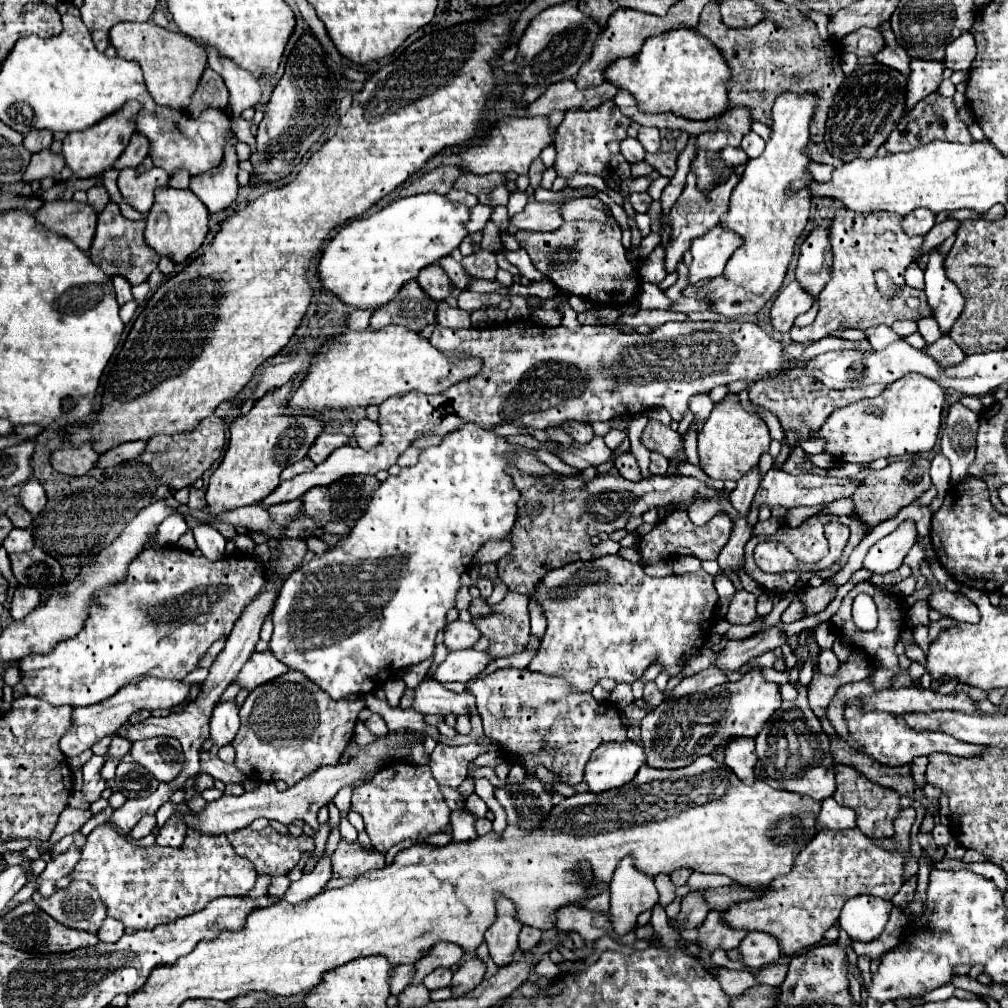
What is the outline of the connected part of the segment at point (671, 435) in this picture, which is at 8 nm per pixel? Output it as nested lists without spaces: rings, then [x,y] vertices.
[[[648,420],[646,428],[640,436],[640,442],[648,450],[656,450],[656,452],[664,454],[666,458],[674,458],[680,448],[680,434],[658,420]]]

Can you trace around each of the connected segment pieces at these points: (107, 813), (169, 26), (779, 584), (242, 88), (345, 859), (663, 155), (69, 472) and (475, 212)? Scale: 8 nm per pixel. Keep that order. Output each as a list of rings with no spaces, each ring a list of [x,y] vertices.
[[[108,806],[103,812],[92,816],[87,823],[82,827],[82,833],[84,836],[88,836],[90,832],[98,825],[108,821],[108,818],[112,815],[114,809]]]
[[[157,7],[154,12],[156,12],[156,14],[151,16],[151,20],[154,20],[158,26],[162,26],[162,28],[166,28],[166,30],[174,30],[174,32],[178,32],[176,24],[174,24],[174,22],[168,18],[168,14],[166,14],[164,10]]]
[[[754,536],[750,540],[750,544],[746,544],[746,572],[752,580],[756,580],[764,590],[768,592],[796,592],[804,588],[802,580],[808,580],[806,572],[782,572],[782,574],[766,574],[762,572],[754,558],[752,558],[752,550],[756,548],[756,544],[760,544],[762,540],[758,540],[758,536]]]
[[[206,46],[206,50],[208,50],[208,66],[224,78],[224,82],[230,90],[232,116],[240,116],[242,110],[258,106],[260,96],[262,96],[258,80],[252,74],[248,74],[246,70],[242,70],[240,66],[236,66],[232,60],[228,60],[220,52],[216,52],[216,48]]]
[[[340,840],[338,848],[332,854],[334,876],[360,876],[370,870],[378,870],[386,866],[386,858],[382,852],[372,848],[364,848],[358,842]]]
[[[676,150],[672,152],[656,152],[656,154],[646,154],[646,162],[654,164],[656,172],[666,176],[666,178],[672,178],[674,172],[676,172],[676,160],[678,160],[678,154]]]
[[[86,442],[80,448],[62,448],[50,454],[50,464],[56,472],[66,476],[84,476],[98,460],[98,454],[92,450],[92,444]]]
[[[478,204],[470,210],[470,220],[468,220],[468,234],[474,234],[474,232],[482,232],[486,222],[490,220],[490,214],[492,214],[492,206],[484,206],[484,204]]]

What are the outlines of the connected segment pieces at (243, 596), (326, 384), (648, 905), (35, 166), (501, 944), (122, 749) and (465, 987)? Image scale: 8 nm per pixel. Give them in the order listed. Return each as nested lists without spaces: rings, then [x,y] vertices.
[[[176,548],[142,550],[140,556],[132,560],[128,576],[120,584],[108,586],[94,594],[82,632],[56,644],[54,652],[28,654],[18,660],[20,682],[26,686],[28,696],[46,700],[52,706],[68,704],[76,708],[106,700],[124,684],[138,682],[142,676],[182,680],[198,668],[198,660],[218,638],[226,638],[230,634],[242,610],[264,588],[264,582],[264,568],[252,556],[230,554],[212,562],[204,556],[194,556],[192,552]]]
[[[386,326],[382,330],[366,328],[360,332],[344,330],[316,350],[308,374],[288,406],[302,410],[352,410],[358,406],[382,404],[392,396],[402,396],[412,390],[438,394],[468,376],[476,376],[480,368],[482,364],[476,358],[456,358],[454,364],[454,360],[432,348],[428,340],[418,338],[416,332],[402,326]]]
[[[624,858],[610,882],[610,916],[618,936],[636,928],[638,914],[652,910],[658,902],[654,880],[632,866],[632,858]]]
[[[42,150],[32,154],[30,166],[26,168],[24,174],[24,182],[32,182],[32,180],[42,180],[46,176],[56,178],[56,174],[62,172],[64,168],[64,156],[62,154],[54,154],[52,150]]]
[[[498,896],[496,908],[498,908],[498,918],[486,932],[486,944],[488,944],[490,958],[494,960],[494,964],[502,968],[514,960],[522,924],[516,920],[514,904],[508,898]]]
[[[114,736],[114,738],[112,738],[112,746],[110,746],[110,750],[108,750],[106,758],[110,758],[110,756],[116,756],[116,758],[126,756],[130,746],[132,746],[132,742],[128,742],[126,738],[118,738],[118,736]]]
[[[470,956],[458,968],[458,972],[454,974],[454,980],[452,980],[452,998],[462,998],[468,992],[472,992],[482,982],[484,972],[486,972],[486,964],[480,958]]]

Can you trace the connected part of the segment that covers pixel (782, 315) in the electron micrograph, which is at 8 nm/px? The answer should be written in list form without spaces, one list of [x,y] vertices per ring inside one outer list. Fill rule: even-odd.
[[[794,280],[778,294],[778,298],[772,304],[772,310],[770,310],[772,328],[778,332],[788,332],[794,326],[794,320],[800,314],[808,312],[812,304],[814,304],[814,298],[808,292],[804,292],[800,284]]]

